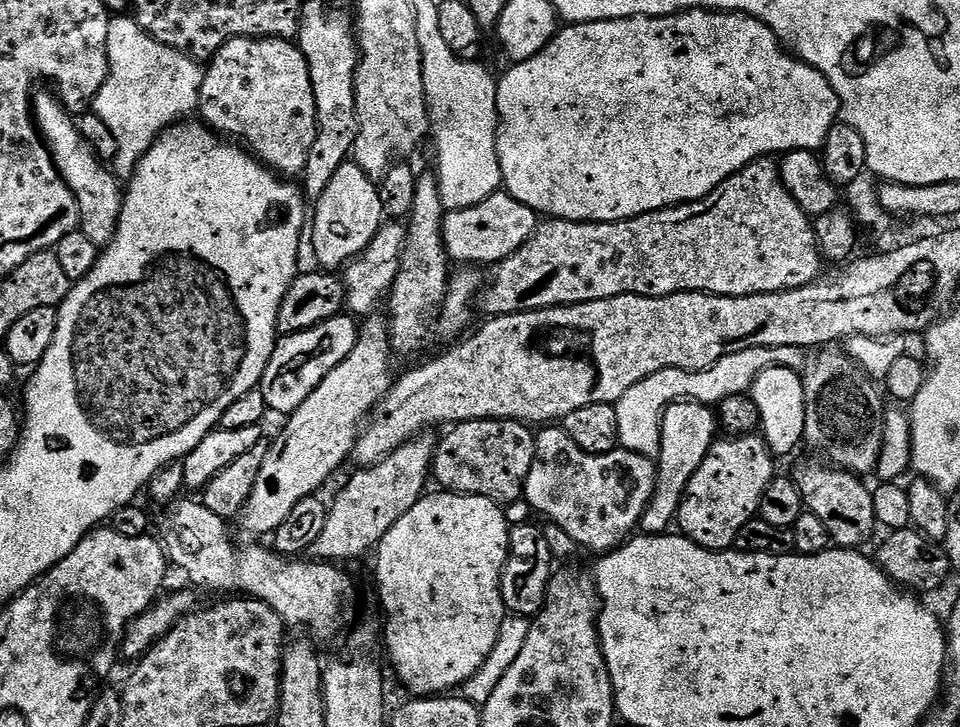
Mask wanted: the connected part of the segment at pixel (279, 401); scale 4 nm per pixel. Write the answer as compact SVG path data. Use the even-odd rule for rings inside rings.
M339 314L313 328L298 333L281 335L276 342L276 349L260 379L260 391L266 398L269 413L284 412L291 414L314 394L318 382L334 370L354 350L354 342L358 335L358 324L351 315Z

